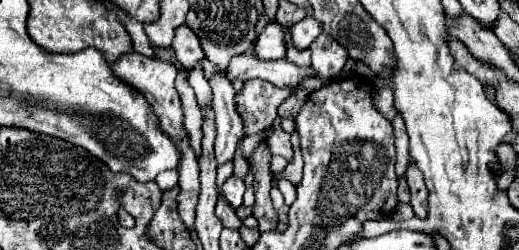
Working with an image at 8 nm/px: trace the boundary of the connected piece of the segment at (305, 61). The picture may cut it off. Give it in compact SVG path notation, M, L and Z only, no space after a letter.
M285 29L285 37L287 37L287 55L285 59L295 63L295 65L301 65L301 67L310 67L311 66L311 51L299 51L291 45L291 37L289 37L289 29Z

